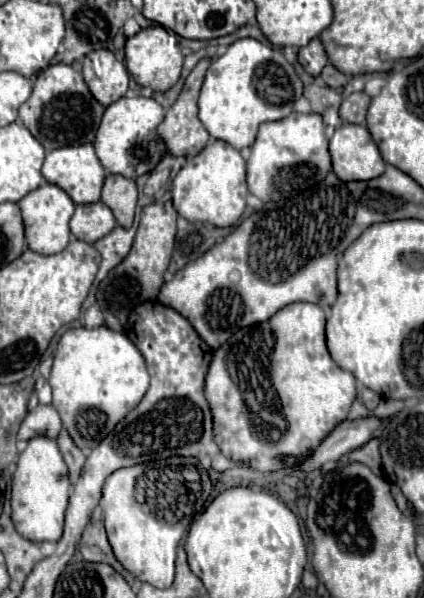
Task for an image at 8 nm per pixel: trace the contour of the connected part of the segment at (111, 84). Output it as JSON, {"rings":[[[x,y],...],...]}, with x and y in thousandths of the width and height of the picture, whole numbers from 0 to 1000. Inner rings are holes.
{"rings":[[[250,80],[217,84],[198,97],[193,124],[217,161],[241,177],[259,177],[302,151],[307,130],[297,110],[283,100],[274,100],[274,94]]]}

